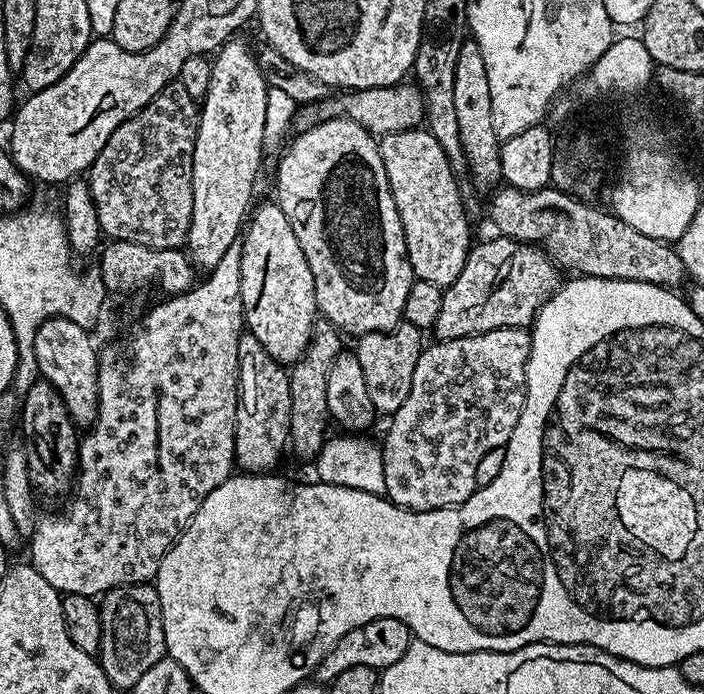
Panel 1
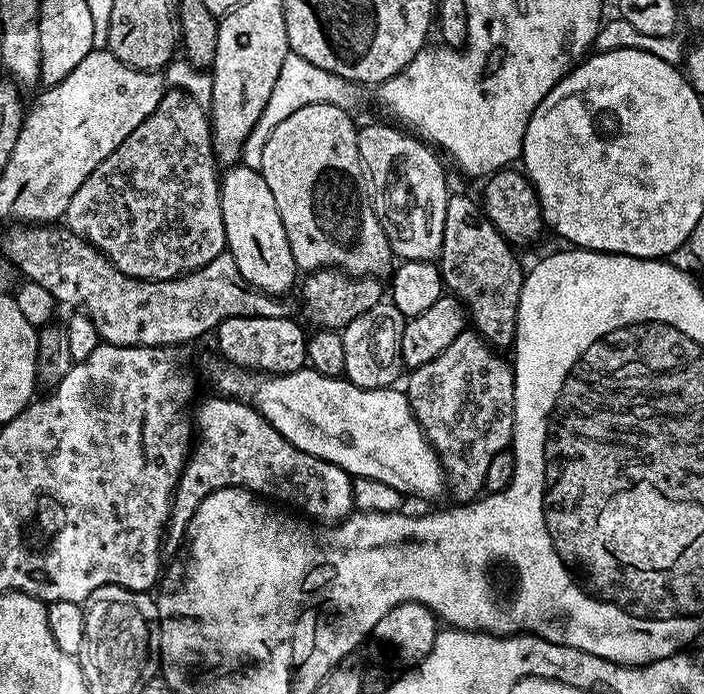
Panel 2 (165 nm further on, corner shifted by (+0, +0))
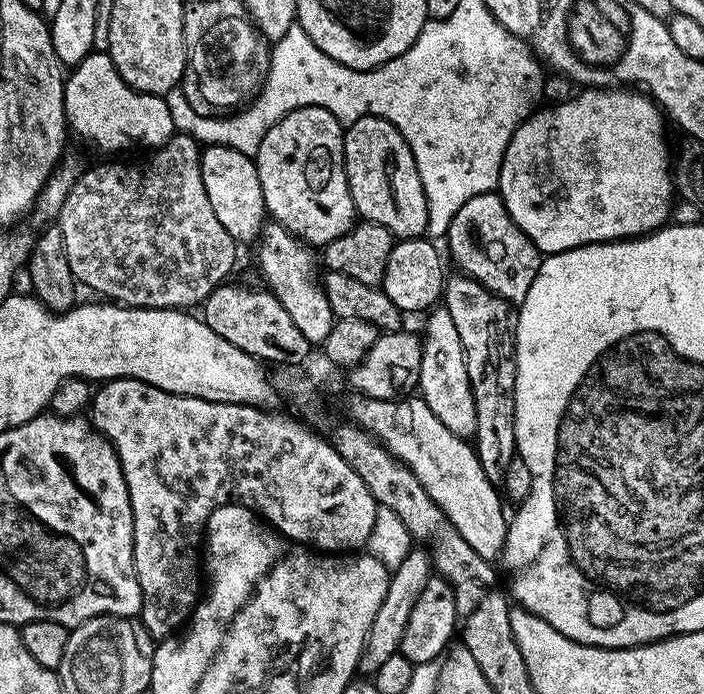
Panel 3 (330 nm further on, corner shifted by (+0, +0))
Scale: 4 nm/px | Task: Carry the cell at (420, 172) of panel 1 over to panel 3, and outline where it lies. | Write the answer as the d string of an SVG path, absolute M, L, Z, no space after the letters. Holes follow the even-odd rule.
M363 116L347 125L344 133L344 169L350 186L350 198L354 198L357 217L386 226L396 240L419 240L427 233L426 190L422 190L422 178L418 178L418 166L414 154L402 138L402 134L390 122L380 116Z

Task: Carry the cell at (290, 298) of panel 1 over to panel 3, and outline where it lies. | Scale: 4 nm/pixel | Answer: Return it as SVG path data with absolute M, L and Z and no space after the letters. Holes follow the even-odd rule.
M209 144L201 151L200 165L202 180L206 186L206 198L210 198L210 206L214 206L218 222L226 226L233 240L255 241L263 232L266 223L262 182L258 182L255 159L225 144Z

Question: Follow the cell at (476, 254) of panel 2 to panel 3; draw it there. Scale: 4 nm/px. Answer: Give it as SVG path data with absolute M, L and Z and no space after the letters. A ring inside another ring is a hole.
M463 274L449 275L442 297L443 311L454 322L464 347L466 374L474 394L474 447L486 478L503 485L504 475L517 459L516 451L516 318L513 305Z

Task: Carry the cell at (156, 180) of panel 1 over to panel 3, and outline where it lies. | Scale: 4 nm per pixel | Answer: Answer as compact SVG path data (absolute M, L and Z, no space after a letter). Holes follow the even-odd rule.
M174 134L155 149L145 160L140 160L137 164L100 164L97 168L92 168L89 172L81 171L76 180L72 183L72 189L68 191L68 196L62 202L60 215L58 217L58 227L62 230L62 242L66 242L66 258L70 262L70 270L74 278L81 285L93 288L96 292L101 292L101 297L115 302L121 306L130 308L179 308L181 310L192 310L203 305L209 294L220 287L229 279L232 267L236 264L237 241L218 222L214 214L214 206L210 206L210 198L206 198L206 186L202 180L202 166L200 165L200 154L202 148L193 136L187 134Z

